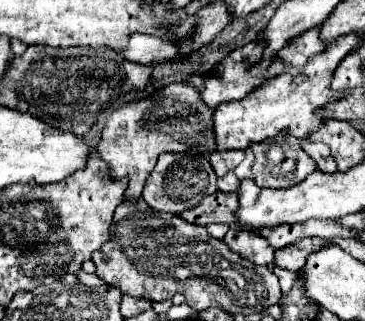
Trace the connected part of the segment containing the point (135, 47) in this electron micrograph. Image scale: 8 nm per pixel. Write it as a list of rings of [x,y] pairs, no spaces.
[[[132,33],[128,37],[128,47],[126,49],[118,49],[120,55],[124,55],[124,59],[134,61],[134,63],[164,63],[164,61],[176,61],[178,49],[176,45],[170,41],[162,41],[158,37],[152,35],[144,35],[144,33]]]

